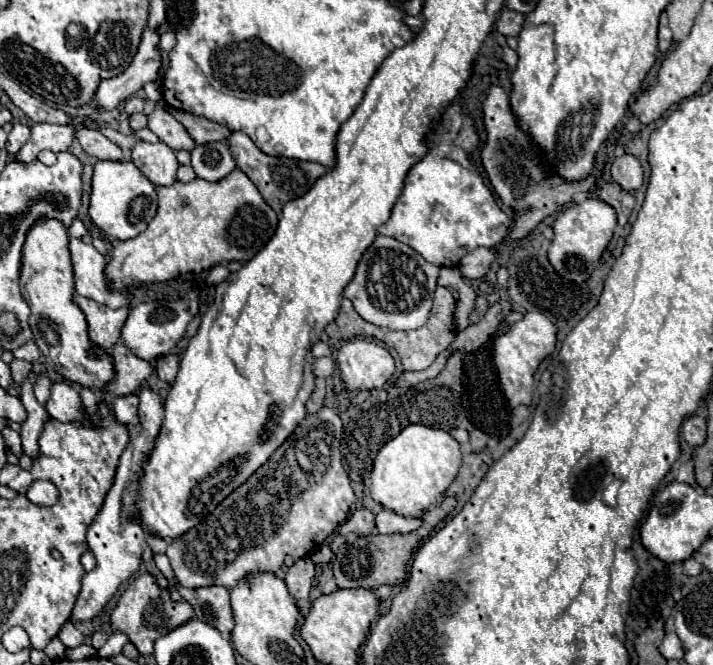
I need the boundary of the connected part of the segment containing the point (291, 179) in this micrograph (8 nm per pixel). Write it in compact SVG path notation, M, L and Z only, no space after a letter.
M232 132L228 138L226 138L228 146L230 146L230 152L232 152L232 158L236 162L236 168L240 168L252 182L254 186L258 188L258 192L262 194L262 198L266 200L266 204L276 212L280 214L282 212L282 206L302 194L306 194L310 190L310 186L322 176L326 174L326 168L322 164L316 164L316 162L302 162L302 160L290 160L290 158L276 158L276 156L266 156L262 154L256 144L242 132Z

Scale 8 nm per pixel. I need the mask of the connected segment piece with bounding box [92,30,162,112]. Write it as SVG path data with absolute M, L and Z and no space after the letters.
M144 30L138 52L134 56L134 60L130 62L130 66L116 78L108 78L102 80L92 106L100 112L106 110L114 110L118 108L120 102L124 102L126 98L130 98L132 94L136 94L146 82L156 80L156 72L162 66L162 56L158 50L158 32L156 30Z

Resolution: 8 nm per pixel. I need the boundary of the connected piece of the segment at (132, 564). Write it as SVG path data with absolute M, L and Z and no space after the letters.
M150 386L140 388L138 396L140 396L140 408L138 408L140 420L136 426L130 428L130 442L120 458L114 484L108 490L106 500L96 520L88 528L88 536L86 536L88 548L96 556L98 564L92 572L84 576L80 598L76 600L76 606L72 610L72 618L70 618L72 622L84 622L84 620L94 618L106 606L106 602L112 598L118 586L126 582L138 570L142 562L142 552L146 548L146 530L140 530L140 526L136 526L134 522L128 522L128 516L136 514L136 498L138 498L136 478L140 472L140 462L144 462L144 458L148 458L148 450L152 450L152 442L156 440L156 434L164 420L164 408L162 408L160 396Z

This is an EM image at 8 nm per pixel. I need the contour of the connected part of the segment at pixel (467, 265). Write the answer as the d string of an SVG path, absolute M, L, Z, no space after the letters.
M498 246L496 248L476 248L474 252L466 254L460 260L460 272L464 278L468 280L476 280L476 278L484 278L490 270L490 264L496 260L498 254Z

